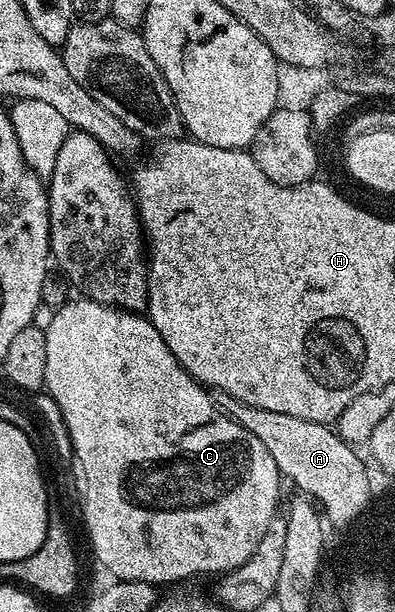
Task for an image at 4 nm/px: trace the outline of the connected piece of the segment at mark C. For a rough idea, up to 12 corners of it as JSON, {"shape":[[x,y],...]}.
{"shape":[[55,310],[45,390],[115,580],[256,553],[260,437],[145,314]]}

